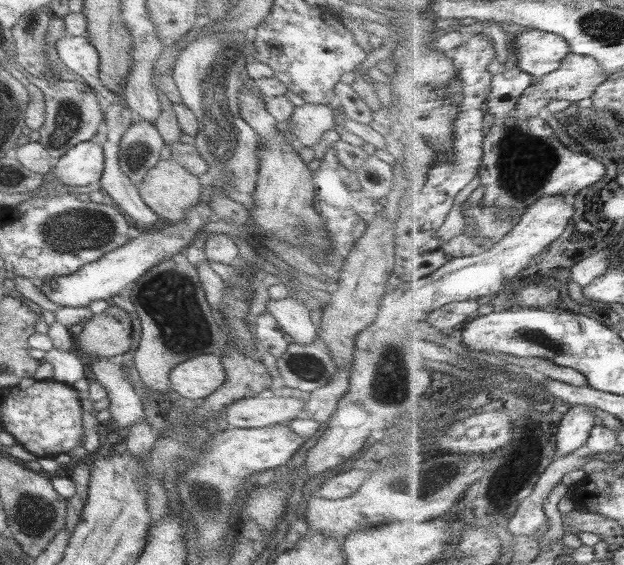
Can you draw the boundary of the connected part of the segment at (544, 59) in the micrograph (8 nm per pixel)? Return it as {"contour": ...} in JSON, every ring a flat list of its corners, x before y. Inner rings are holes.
{"contour":[[527,29,516,35,513,44,519,67,534,77,544,77,560,69,571,52,568,41,555,33]]}

